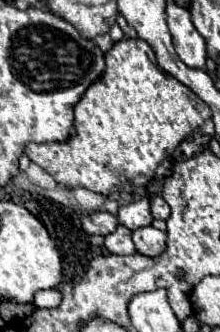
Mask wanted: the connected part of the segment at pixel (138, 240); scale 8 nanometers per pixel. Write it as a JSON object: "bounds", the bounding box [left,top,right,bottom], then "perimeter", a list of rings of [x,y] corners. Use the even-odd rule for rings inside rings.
{"bounds":[132,225,166,257],"perimeter":[[[152,225],[140,227],[140,229],[132,231],[132,241],[134,241],[138,253],[154,257],[154,255],[160,255],[166,247],[166,231],[160,231]]]}

